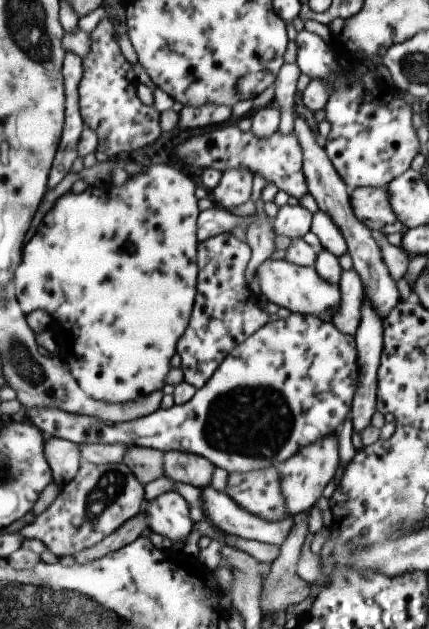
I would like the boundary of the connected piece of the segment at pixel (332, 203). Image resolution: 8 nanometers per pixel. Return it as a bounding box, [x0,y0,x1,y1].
[293,116,400,318]

